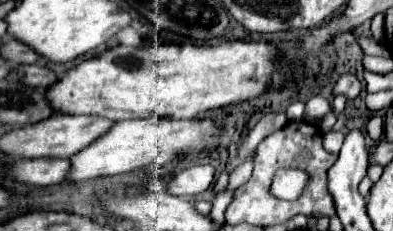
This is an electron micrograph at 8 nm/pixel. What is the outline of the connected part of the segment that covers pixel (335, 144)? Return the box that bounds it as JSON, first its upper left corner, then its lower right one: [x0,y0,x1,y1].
[323,131,345,153]

